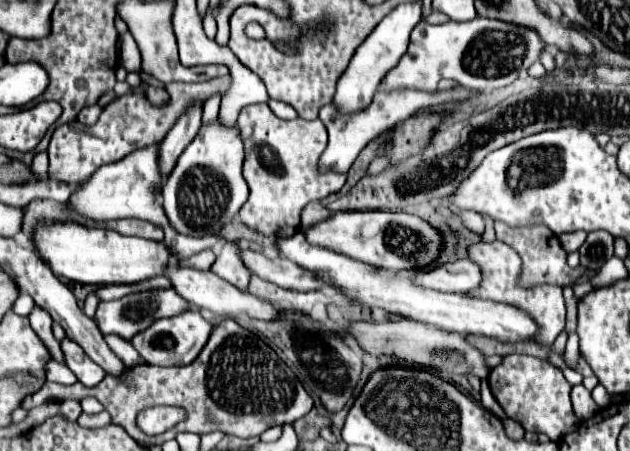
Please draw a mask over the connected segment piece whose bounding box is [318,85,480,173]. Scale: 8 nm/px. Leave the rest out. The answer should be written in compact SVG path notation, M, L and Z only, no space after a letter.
M454 87L448 91L436 91L436 93L422 93L416 89L394 89L394 93L384 93L378 91L370 109L354 113L354 115L340 115L334 105L324 105L320 109L320 119L328 129L328 147L324 149L320 161L318 161L318 169L324 171L334 171L334 173L346 173L350 169L350 165L354 163L354 159L358 157L358 153L372 141L376 139L380 133L384 133L388 127L396 125L398 121L404 121L408 117L412 117L416 111L426 109L426 107L434 107L434 105L442 105L442 103L452 103L452 101L464 101L470 99L474 95L478 95L480 91L470 91L466 87Z

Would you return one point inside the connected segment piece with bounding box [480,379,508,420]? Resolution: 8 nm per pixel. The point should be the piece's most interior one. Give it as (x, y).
(487, 400)

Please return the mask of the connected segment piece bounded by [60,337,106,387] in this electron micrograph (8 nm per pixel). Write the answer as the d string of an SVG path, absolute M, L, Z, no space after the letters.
M68 337L60 341L60 349L64 353L66 367L70 367L70 371L82 385L96 387L106 377L104 369L98 369L98 365L90 357L86 357L86 353L82 353L82 349L78 349L78 345L74 345L74 341L70 341Z

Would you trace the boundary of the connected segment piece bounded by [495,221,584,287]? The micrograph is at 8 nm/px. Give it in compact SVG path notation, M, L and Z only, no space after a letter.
M501 221L495 222L496 238L514 247L516 253L522 257L522 277L520 285L522 287L534 287L534 285L568 285L570 281L576 281L584 273L582 265L578 267L568 267L566 263L566 251L562 249L558 237L550 233L544 225L532 225L532 227L508 227Z

